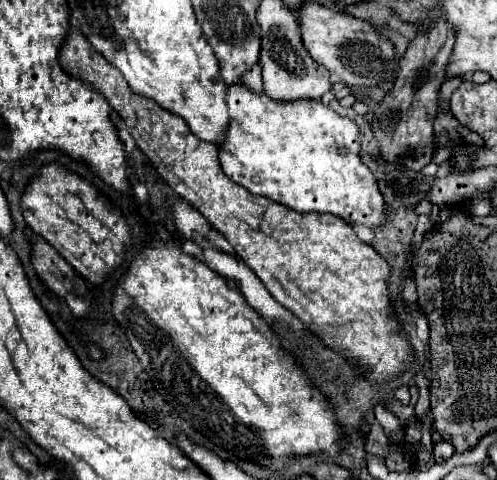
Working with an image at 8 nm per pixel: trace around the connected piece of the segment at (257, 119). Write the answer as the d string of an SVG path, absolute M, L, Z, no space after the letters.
M235 84L235 88L227 86L227 108L229 108L229 126L225 130L225 138L223 142L217 146L219 148L219 162L221 162L221 168L223 172L237 184L241 184L243 188L247 188L251 194L255 196L265 196L265 198L271 198L279 204L285 204L287 208L295 210L295 212L331 212L339 218L343 218L345 222L353 224L365 224L369 228L377 228L385 222L385 208L383 208L383 196L379 194L379 188L377 188L377 182L371 174L371 170L361 162L359 158L359 126L349 120L349 118L343 118L339 116L337 112L333 112L331 108L323 106L319 100L295 100L295 104L279 104L279 102L273 102L265 92L253 92L249 90L245 84Z

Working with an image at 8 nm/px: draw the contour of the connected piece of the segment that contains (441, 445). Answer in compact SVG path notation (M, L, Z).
M441 440L441 442L437 442L437 444L435 444L433 452L435 452L437 462L445 462L445 460L449 460L449 458L451 458L451 454L455 452L455 448L453 448L453 444L451 444L451 442Z

